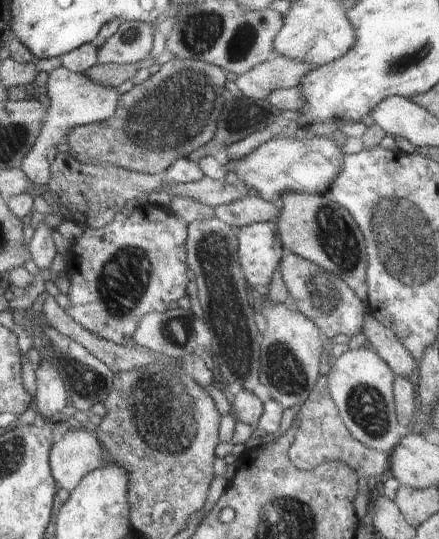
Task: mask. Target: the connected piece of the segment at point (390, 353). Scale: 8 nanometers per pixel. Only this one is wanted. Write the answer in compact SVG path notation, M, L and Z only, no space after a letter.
M368 311L363 333L369 339L369 347L375 350L400 378L409 379L413 371L418 369L416 359L400 344L393 330L379 323Z

